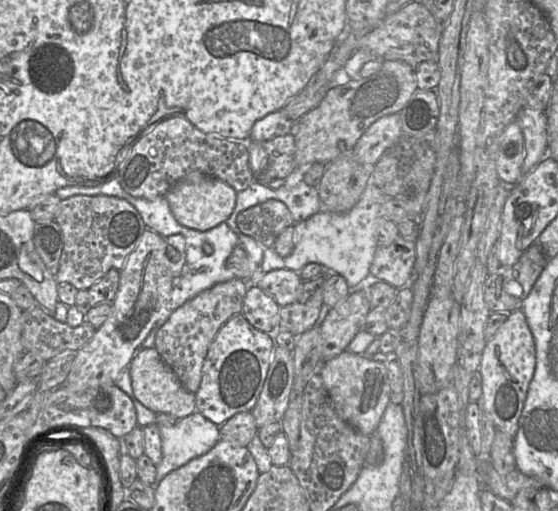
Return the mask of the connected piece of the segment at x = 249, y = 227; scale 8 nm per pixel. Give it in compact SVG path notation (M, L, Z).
M269 199L240 212L237 215L236 223L242 233L255 239L264 248L273 247L280 233L288 226L295 224L287 206L276 199Z

